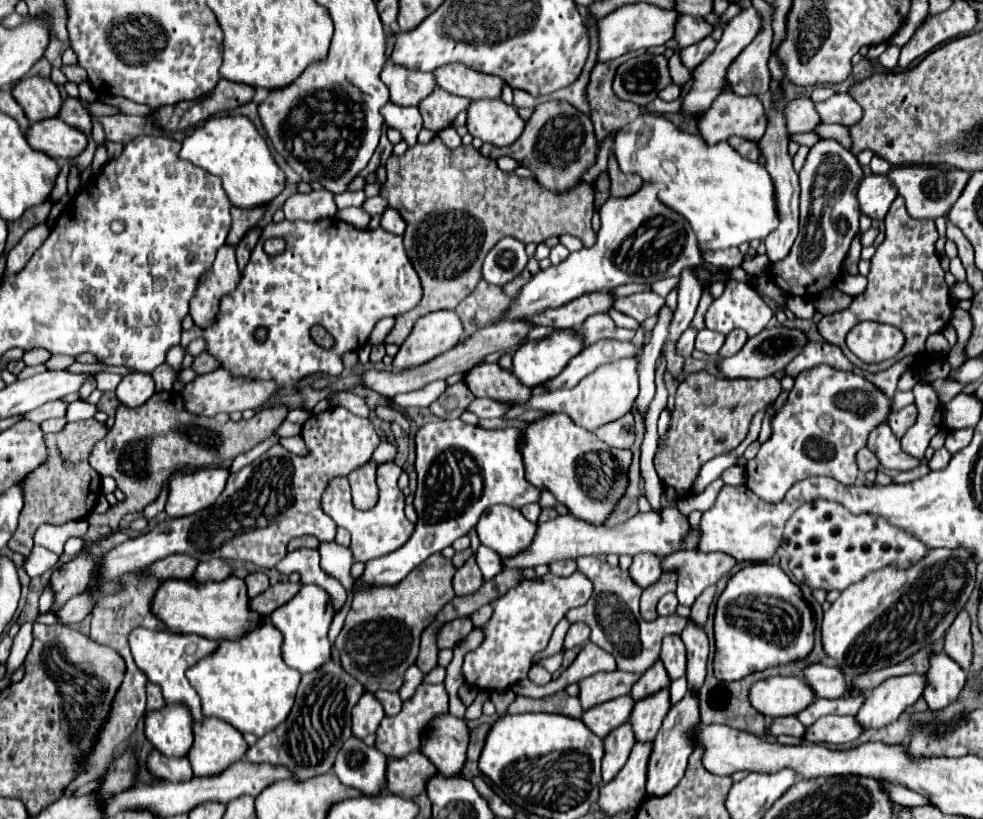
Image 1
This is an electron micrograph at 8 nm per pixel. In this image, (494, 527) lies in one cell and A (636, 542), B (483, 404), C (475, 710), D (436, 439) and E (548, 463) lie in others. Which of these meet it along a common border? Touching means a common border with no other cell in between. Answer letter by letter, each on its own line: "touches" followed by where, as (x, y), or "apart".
A: touches (526, 547)
B: apart
C: apart
D: touches (494, 505)
E: apart

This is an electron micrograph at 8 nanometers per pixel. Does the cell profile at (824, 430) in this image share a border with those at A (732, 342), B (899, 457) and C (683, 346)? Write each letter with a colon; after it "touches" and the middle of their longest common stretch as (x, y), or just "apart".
A: apart
B: touches (871, 430)
C: apart

